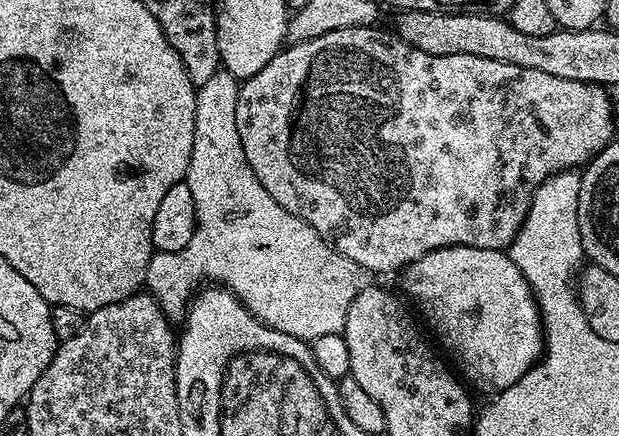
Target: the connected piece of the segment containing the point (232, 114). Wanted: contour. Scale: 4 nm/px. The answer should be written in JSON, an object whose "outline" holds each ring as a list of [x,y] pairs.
{"outline":[[[221,67],[196,90],[194,151],[190,155],[186,178],[196,208],[194,235],[190,235],[190,243],[186,243],[180,253],[153,256],[144,276],[144,285],[169,319],[183,318],[190,298],[208,282],[230,289],[259,321],[286,335],[311,343],[322,335],[343,333],[346,315],[356,296],[365,288],[366,271],[354,263],[354,259],[346,259],[346,255],[328,244],[314,227],[298,219],[298,215],[290,215],[286,207],[278,207],[278,203],[270,199],[270,191],[258,183],[258,175],[254,175],[249,167],[238,135],[236,108],[240,86],[241,82]]]}

